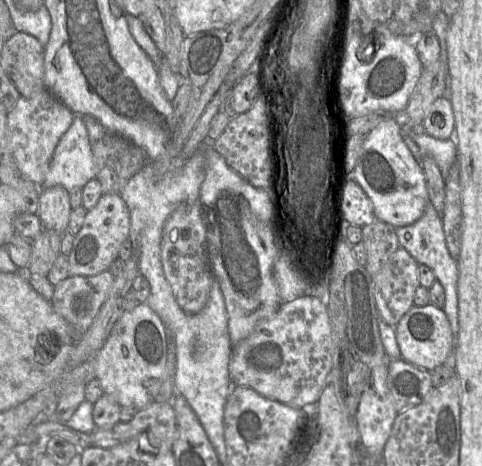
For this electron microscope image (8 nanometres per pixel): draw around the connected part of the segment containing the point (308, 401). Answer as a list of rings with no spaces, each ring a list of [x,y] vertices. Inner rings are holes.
[[[301,296],[283,303],[270,318],[260,322],[245,339],[233,346],[229,374],[233,386],[247,386],[264,397],[294,408],[313,408],[333,365],[333,331],[325,302],[317,296]]]

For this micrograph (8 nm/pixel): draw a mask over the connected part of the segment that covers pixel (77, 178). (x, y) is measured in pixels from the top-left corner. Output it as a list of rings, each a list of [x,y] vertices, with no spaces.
[[[75,115],[72,125],[59,140],[41,188],[62,186],[70,192],[77,188],[83,188],[90,180],[95,178],[96,165],[91,150],[88,130],[83,117]]]

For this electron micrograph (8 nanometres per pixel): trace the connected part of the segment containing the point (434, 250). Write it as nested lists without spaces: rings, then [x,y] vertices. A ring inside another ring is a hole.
[[[428,203],[423,215],[414,223],[396,227],[396,234],[400,246],[405,248],[410,255],[420,264],[424,264],[432,269],[445,290],[445,305],[443,310],[448,317],[453,334],[453,344],[450,354],[444,364],[450,369],[456,368],[456,352],[458,349],[459,324],[458,324],[458,264],[454,259],[446,245],[445,234],[441,215],[437,212],[431,203]]]

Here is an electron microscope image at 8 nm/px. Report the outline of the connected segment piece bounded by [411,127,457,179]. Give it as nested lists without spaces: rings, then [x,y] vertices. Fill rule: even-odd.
[[[452,131],[449,139],[441,140],[425,134],[411,137],[424,155],[431,156],[441,170],[444,179],[452,165],[457,161],[457,131]]]

